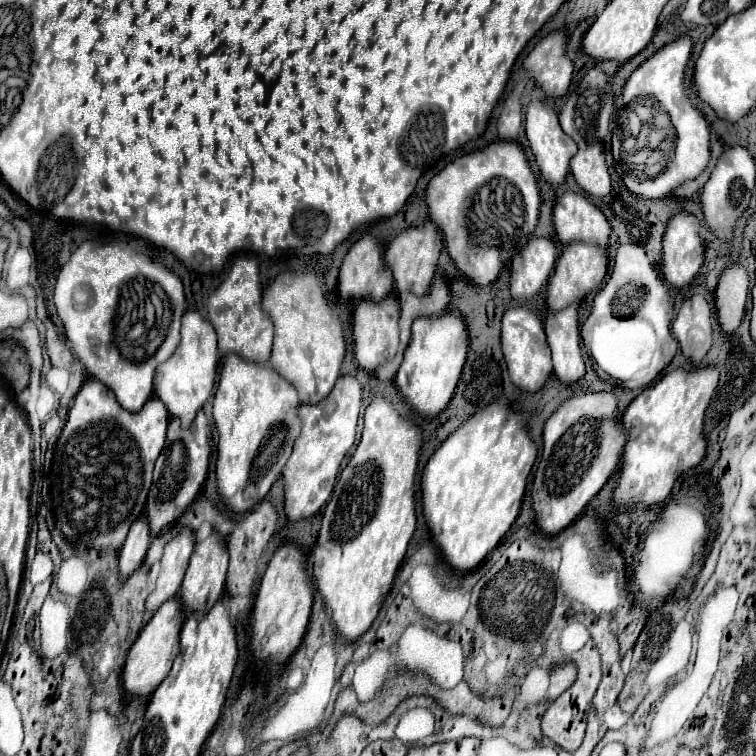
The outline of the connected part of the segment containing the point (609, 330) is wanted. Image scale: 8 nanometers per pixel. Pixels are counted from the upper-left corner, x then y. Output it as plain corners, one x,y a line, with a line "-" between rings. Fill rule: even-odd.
622,245
614,257
614,271
594,297
592,313
582,327
584,345
600,377
616,379
626,389
648,387
678,351
678,341
670,331
672,311
670,287
664,283
660,271
650,265
644,249
640,245

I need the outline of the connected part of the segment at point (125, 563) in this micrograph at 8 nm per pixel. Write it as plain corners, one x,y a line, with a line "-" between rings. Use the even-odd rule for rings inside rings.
138,519
132,525
132,531
128,533
128,537
118,553
118,571
120,571
122,579
128,579
142,565
148,547
150,547
148,525
144,525
144,519

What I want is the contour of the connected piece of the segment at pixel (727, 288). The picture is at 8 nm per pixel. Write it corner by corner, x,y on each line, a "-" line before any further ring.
728,267
716,289
718,321
726,335
732,335
744,317
748,295
748,275
744,267

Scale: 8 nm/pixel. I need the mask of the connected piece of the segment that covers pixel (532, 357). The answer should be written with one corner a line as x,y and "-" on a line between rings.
512,307
502,317
502,351
506,357
508,373
512,377
512,383
522,389
536,393
544,387
546,379
552,375
552,357
550,347
546,343
544,325
538,319
536,313
532,313
526,307

